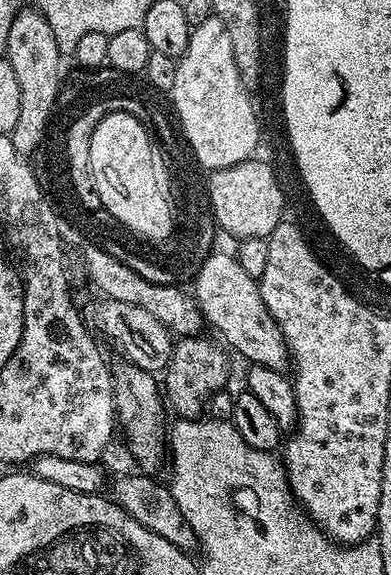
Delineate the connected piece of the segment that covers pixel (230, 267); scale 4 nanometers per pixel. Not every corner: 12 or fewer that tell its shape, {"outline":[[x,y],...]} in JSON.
{"outline":[[210,252],[192,296],[246,362],[285,373],[289,345],[260,284]]}

